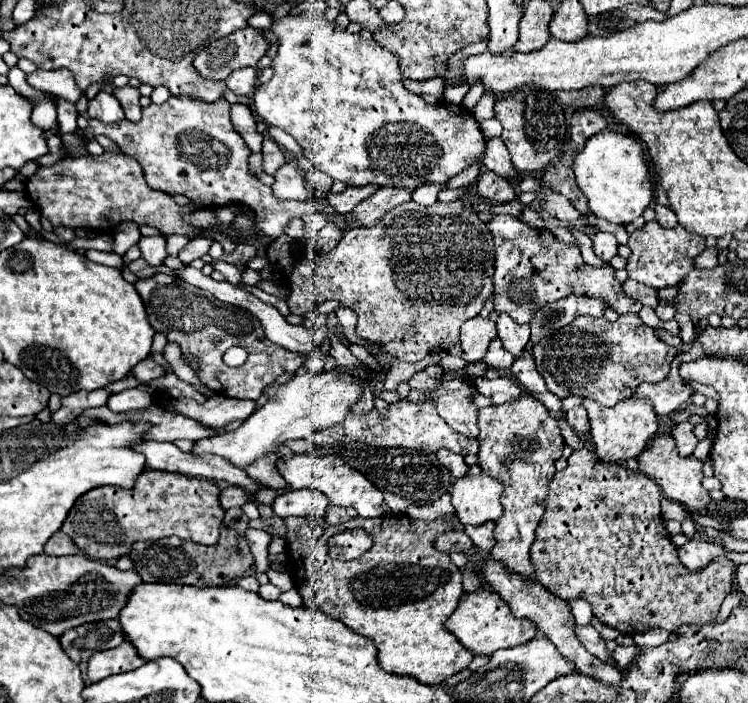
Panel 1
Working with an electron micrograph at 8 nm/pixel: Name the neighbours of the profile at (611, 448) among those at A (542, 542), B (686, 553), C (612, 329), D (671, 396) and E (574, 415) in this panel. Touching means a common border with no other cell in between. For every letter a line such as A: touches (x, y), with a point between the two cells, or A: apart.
A: touches (603, 460)
B: apart
C: touches (605, 405)
D: touches (650, 401)
E: touches (588, 417)

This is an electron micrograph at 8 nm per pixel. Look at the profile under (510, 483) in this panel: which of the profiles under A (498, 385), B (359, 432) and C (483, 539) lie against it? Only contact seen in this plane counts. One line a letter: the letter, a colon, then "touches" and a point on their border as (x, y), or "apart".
A: touches (509, 401)
B: touches (478, 446)
C: touches (494, 538)

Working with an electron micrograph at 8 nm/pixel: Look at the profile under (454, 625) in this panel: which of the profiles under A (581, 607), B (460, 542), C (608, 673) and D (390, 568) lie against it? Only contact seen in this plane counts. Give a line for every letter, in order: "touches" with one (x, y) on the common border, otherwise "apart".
A: apart
B: apart
C: touches (510, 608)
D: touches (452, 632)

